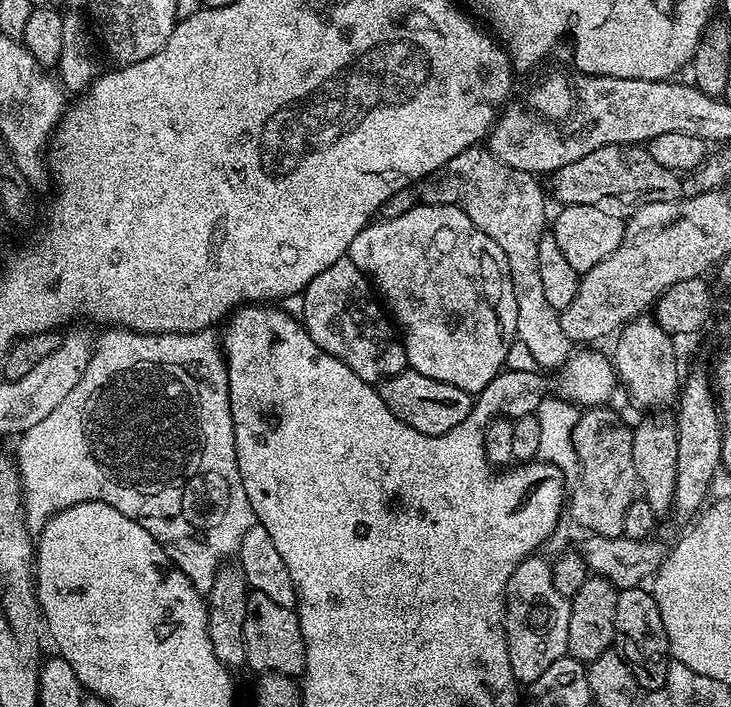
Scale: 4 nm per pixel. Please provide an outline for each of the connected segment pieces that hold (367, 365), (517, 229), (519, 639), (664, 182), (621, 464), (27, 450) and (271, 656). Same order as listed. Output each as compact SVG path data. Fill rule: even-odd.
M345 258L326 266L314 282L306 285L302 293L302 323L318 347L346 362L368 384L379 385L408 368L408 355L393 321L374 295L369 277L352 260Z
M477 146L462 150L462 154L450 158L450 162L419 181L418 196L425 204L449 204L461 208L470 218L470 222L478 226L478 230L482 230L490 238L494 238L498 246L502 246L510 266L510 278L514 282L514 302L518 302L516 335L530 349L533 365L541 369L556 370L568 360L570 342L560 325L560 313L554 310L554 306L550 306L550 302L546 302L542 290L542 278L538 270L538 242L545 235L546 220L544 224L544 192L536 180L539 179L533 173L514 170L514 166L506 166L506 162L499 160L487 147Z
M540 554L527 556L518 570L510 574L510 582L504 591L504 633L510 654L510 670L514 670L514 678L521 685L533 684L553 662L568 655L571 609L571 599L558 594L558 589L554 586L551 563L547 559L544 561Z
M611 144L594 150L594 154L586 154L586 158L578 158L578 162L570 162L570 166L562 166L551 173L550 180L552 192L561 205L598 206L606 214L627 218L650 202L681 199L680 176L677 169L654 162L647 147Z
M612 406L589 407L581 411L578 426L574 428L572 441L576 451L580 481L576 489L570 492L570 512L585 529L585 533L593 536L622 536L626 526L626 510L630 510L633 500L638 496L638 481L634 468L632 453L633 429L624 425L624 420L612 409Z
M108 330L104 337L99 337L99 347L93 351L90 362L74 390L58 402L56 409L38 426L30 426L19 437L20 445L14 451L16 469L20 472L20 488L24 492L24 519L32 530L43 529L44 525L56 515L82 502L106 502L118 510L118 514L126 514L142 530L146 530L159 544L166 554L190 578L192 585L202 594L207 594L210 586L214 586L216 573L229 558L235 557L240 550L240 543L254 522L250 498L246 498L246 486L242 486L242 474L236 461L236 443L234 442L234 425L232 425L232 406L228 393L228 365L225 363L222 344L215 331L191 332L190 334L174 334L173 332L129 332L127 330Z
M249 591L246 602L244 641L246 642L246 664L249 669L253 668L253 673L281 672L287 676L295 677L299 677L303 673L306 654L304 653L304 639L300 629L300 617L292 608L278 606L278 602L266 598L266 594Z

